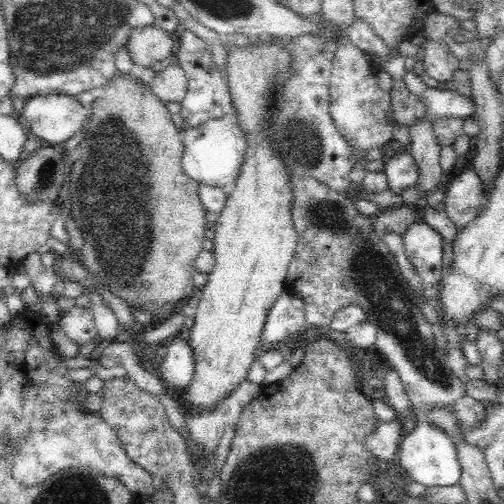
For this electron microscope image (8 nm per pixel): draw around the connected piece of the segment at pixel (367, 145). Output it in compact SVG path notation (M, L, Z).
M340 36L336 41L338 48L334 55L329 83L330 115L340 135L355 148L356 157L361 157L368 154L368 150L383 147L383 145L390 144L393 141L392 131L396 122L394 122L391 97L389 92L383 92L376 84L376 75L380 71L378 63L368 60L366 53L356 47L347 36Z

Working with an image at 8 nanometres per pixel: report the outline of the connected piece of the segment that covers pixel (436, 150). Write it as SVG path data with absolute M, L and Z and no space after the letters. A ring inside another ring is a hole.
M426 117L414 121L408 127L410 138L410 155L418 167L416 186L424 194L432 194L440 184L443 174L440 166L441 145L437 142L433 126Z

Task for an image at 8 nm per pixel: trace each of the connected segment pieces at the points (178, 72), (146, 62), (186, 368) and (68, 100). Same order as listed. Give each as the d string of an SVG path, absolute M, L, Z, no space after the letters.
M172 64L156 73L151 88L162 103L181 103L188 90L188 79L180 65Z
M152 24L152 26L132 29L125 48L134 65L151 68L157 62L169 60L172 56L172 48L177 42L173 34Z
M177 334L159 351L162 360L161 380L169 389L185 387L194 376L195 356L190 340L187 340L180 339Z
M50 94L46 96L32 96L23 105L23 109L17 115L31 138L40 144L64 144L77 132L82 131L84 121L89 118L90 112L76 97L66 94Z

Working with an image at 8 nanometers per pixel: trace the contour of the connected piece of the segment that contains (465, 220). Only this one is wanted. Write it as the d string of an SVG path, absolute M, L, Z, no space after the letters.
M468 169L447 184L444 212L458 230L472 223L483 210L485 188L475 169Z

